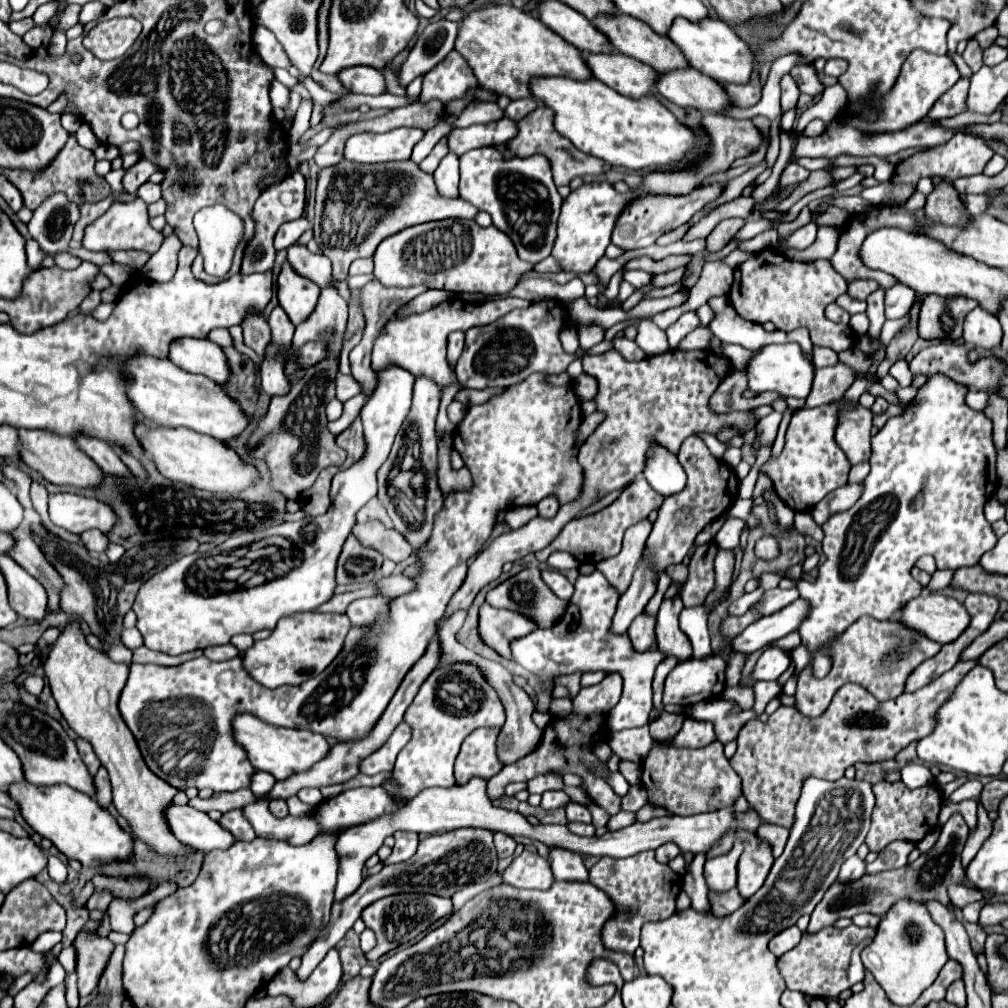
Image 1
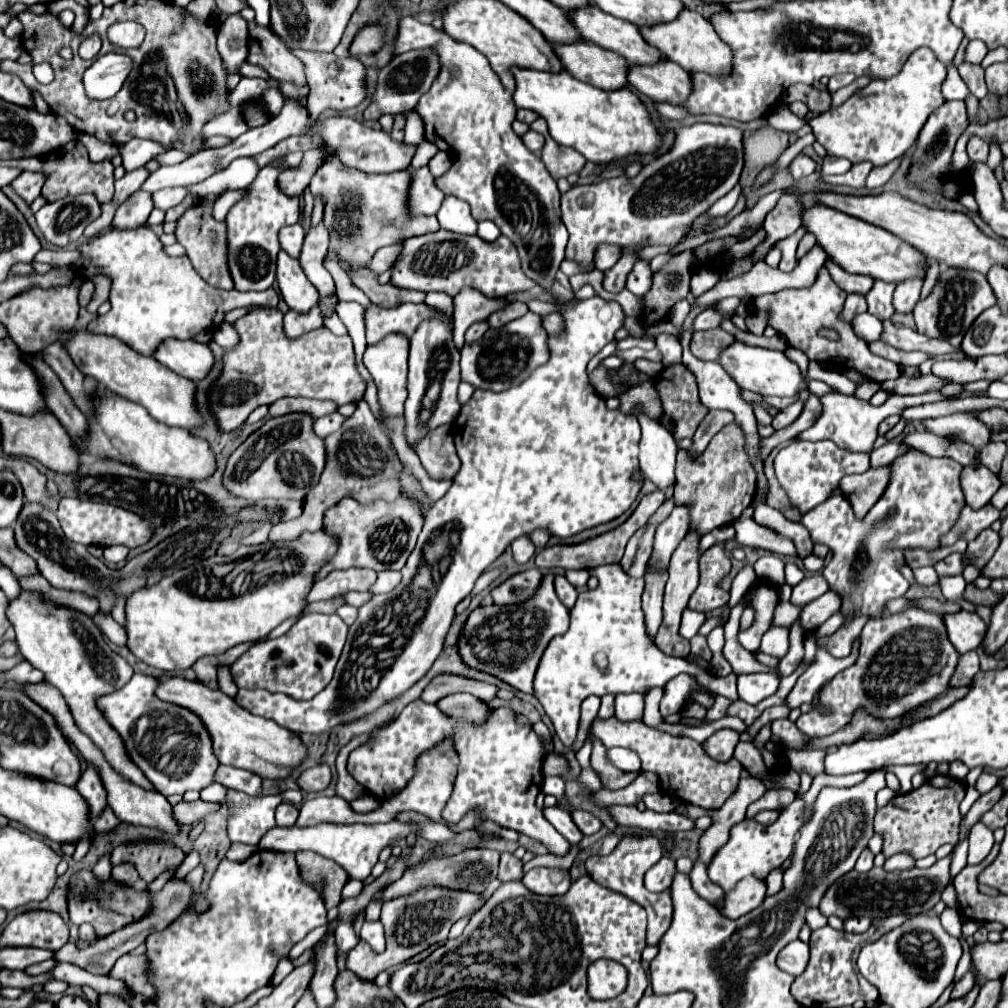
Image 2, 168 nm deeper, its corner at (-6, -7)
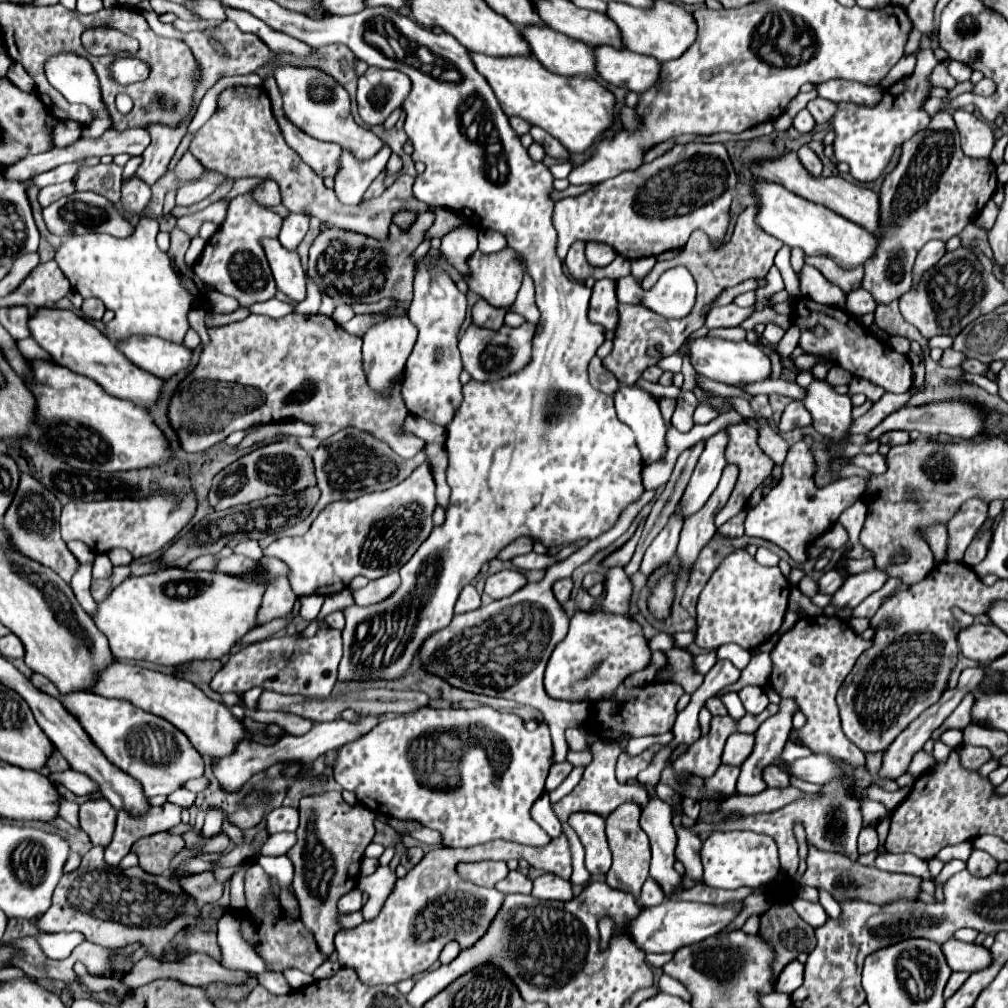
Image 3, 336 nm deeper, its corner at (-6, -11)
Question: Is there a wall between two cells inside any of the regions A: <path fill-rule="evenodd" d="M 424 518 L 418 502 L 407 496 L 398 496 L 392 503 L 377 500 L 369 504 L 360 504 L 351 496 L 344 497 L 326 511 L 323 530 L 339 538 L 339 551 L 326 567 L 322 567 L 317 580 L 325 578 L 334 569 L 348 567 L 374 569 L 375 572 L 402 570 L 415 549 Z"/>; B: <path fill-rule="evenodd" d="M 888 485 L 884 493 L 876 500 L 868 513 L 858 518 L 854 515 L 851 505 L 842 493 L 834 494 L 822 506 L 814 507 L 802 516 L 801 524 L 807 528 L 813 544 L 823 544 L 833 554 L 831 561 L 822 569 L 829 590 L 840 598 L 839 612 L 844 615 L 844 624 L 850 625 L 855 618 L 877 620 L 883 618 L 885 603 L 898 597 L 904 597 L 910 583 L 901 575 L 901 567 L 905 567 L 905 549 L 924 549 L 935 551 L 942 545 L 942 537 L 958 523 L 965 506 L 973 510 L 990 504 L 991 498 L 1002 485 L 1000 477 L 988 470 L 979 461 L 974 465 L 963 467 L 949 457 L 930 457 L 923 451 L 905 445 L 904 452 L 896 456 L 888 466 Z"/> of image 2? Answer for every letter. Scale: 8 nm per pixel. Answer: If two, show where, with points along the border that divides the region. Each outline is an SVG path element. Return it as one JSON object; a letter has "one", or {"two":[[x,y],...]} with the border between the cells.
{"A":"one","B":{"two":[[964,467],[961,471],[961,488],[966,505]]}}

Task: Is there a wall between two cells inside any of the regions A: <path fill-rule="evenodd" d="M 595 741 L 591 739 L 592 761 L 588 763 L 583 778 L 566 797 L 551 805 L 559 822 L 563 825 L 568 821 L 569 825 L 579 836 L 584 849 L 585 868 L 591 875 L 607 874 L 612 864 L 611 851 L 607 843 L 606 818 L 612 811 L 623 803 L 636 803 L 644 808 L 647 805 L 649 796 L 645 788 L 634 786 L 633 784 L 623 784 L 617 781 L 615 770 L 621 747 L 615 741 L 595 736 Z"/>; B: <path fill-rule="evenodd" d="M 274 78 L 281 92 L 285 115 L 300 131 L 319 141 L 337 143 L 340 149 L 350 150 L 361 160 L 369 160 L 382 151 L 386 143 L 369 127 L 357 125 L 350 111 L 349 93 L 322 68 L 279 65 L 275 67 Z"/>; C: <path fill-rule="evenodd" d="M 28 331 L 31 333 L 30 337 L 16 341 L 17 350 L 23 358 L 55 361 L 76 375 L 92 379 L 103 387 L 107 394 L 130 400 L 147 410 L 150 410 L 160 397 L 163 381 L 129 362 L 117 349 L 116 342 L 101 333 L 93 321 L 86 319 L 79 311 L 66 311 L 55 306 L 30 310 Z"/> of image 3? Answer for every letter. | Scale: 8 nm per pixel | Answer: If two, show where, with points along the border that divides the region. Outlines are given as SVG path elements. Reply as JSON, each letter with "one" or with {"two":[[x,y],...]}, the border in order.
{"A":{"two":[[605,818],[597,812],[577,811],[568,820]]},"B":"one","C":{"two":[[30,337],[42,348],[52,359]]}}

